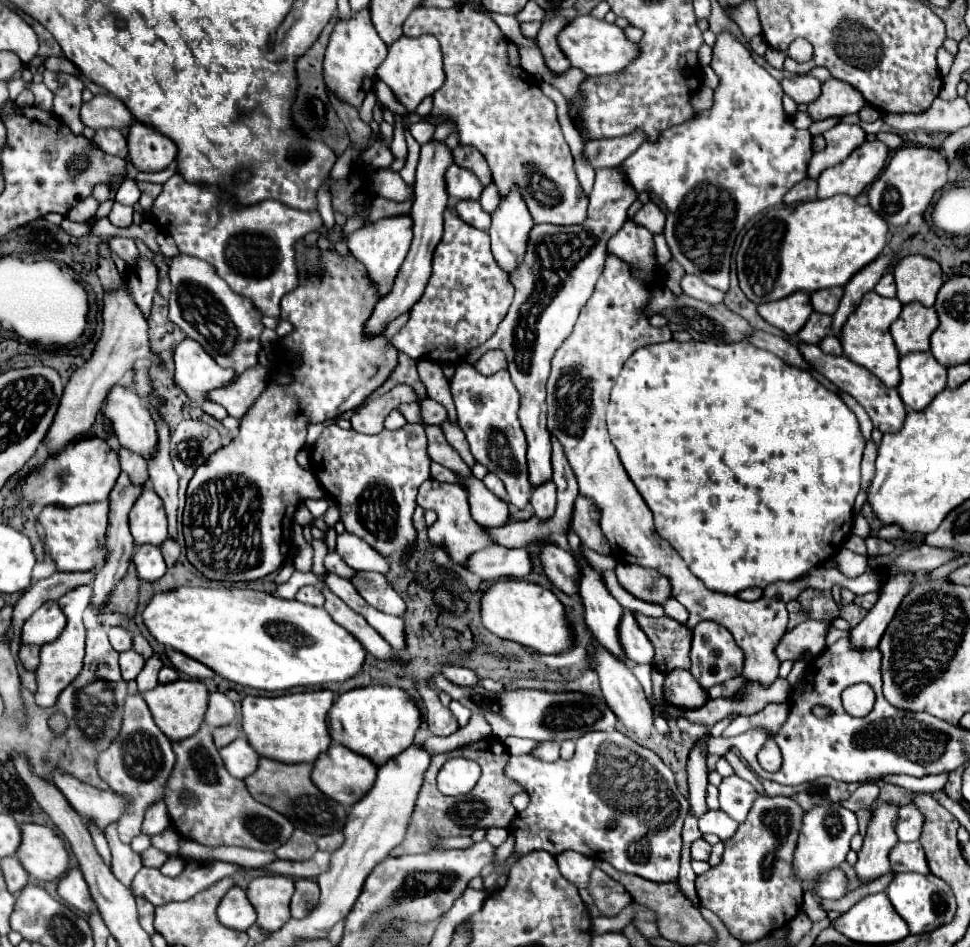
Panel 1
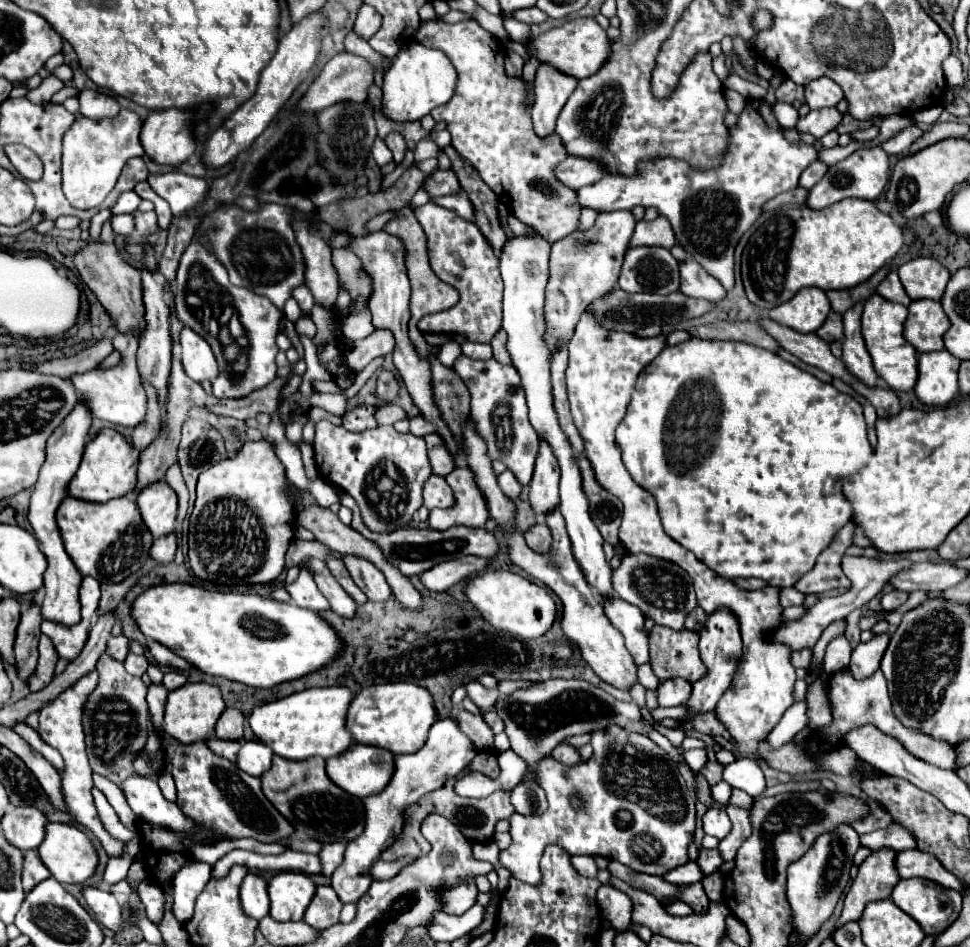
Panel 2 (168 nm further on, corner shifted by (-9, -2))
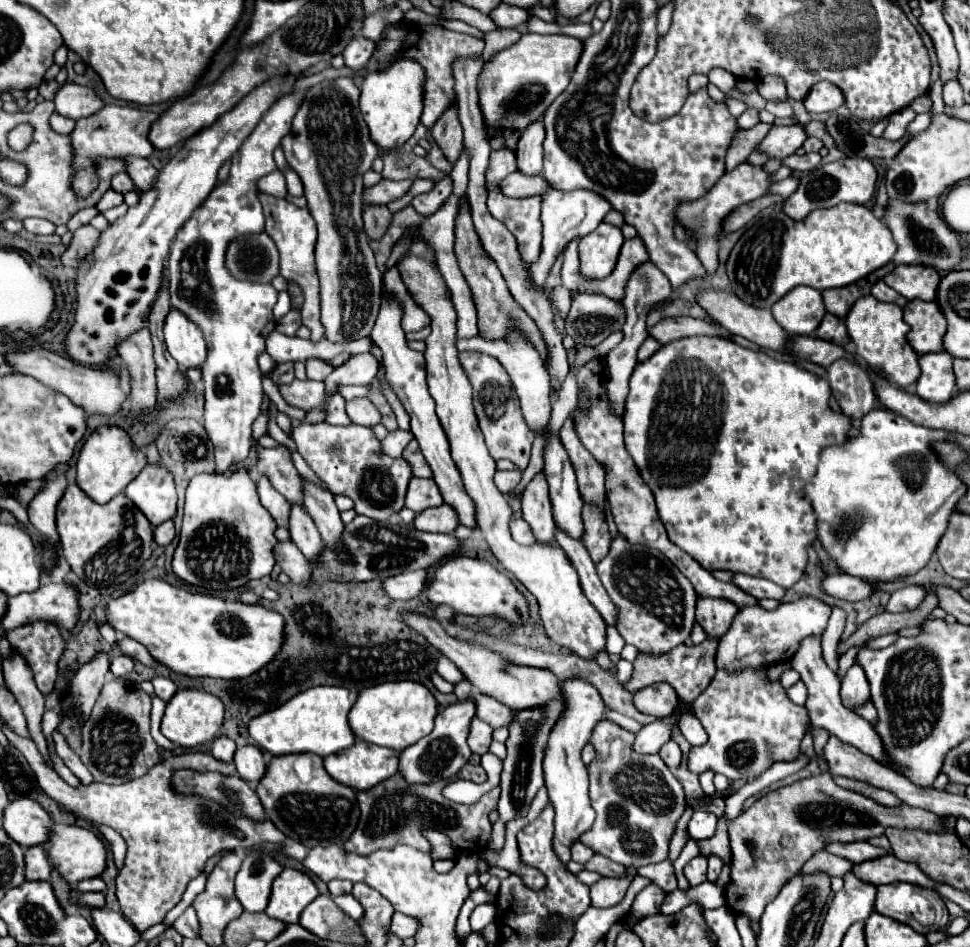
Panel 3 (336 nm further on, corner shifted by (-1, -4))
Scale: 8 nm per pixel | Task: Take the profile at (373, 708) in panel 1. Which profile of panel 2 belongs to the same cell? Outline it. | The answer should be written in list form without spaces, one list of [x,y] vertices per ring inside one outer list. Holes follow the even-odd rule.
[[[398,682],[398,684],[378,684],[364,688],[356,694],[350,704],[346,726],[354,736],[354,742],[378,746],[390,750],[392,754],[412,754],[418,752],[426,738],[430,726],[436,722],[434,700],[422,686]]]

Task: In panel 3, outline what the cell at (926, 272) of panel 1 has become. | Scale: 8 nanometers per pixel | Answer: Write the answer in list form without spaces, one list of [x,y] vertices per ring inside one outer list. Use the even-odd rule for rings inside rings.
[[[900,264],[888,276],[884,276],[884,280],[906,300],[934,300],[940,284],[940,274],[930,266]]]

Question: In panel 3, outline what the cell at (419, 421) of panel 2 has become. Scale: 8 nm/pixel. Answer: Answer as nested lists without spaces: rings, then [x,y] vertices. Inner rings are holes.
[[[398,428],[398,430],[390,432],[390,434],[382,440],[382,452],[386,452],[388,456],[398,458],[412,438],[414,438],[414,434],[412,434],[410,430],[400,430],[400,428]]]

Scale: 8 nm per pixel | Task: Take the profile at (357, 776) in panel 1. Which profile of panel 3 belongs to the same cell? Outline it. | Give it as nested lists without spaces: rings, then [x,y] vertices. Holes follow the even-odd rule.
[[[356,740],[350,748],[324,758],[326,772],[352,790],[370,790],[398,772],[398,754]]]

